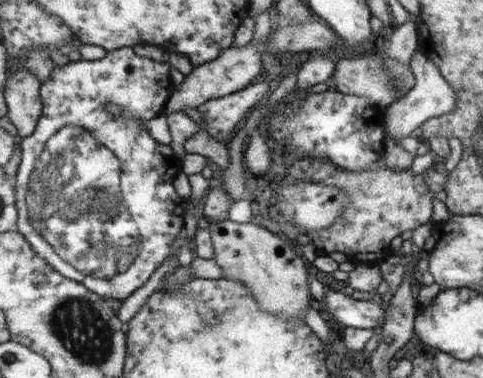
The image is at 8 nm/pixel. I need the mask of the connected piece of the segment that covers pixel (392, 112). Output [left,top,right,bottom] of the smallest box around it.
[384,49,456,138]

